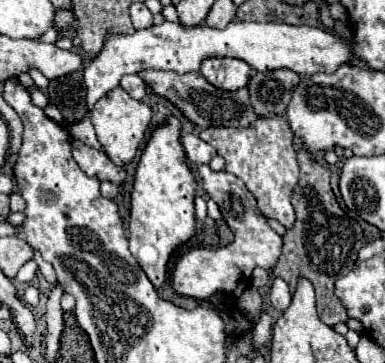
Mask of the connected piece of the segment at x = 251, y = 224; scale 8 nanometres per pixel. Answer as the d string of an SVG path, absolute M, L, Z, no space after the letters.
M207 164L197 166L199 176L203 178L205 192L219 204L219 210L223 212L223 220L233 230L235 240L225 248L215 250L189 250L183 254L173 270L173 290L177 294L205 300L213 296L215 292L229 292L239 296L241 290L245 290L251 282L251 272L261 266L265 270L273 270L275 262L281 254L283 240L281 236L269 226L267 218L259 212L255 196L247 190L247 186L233 174L221 170L213 172Z

